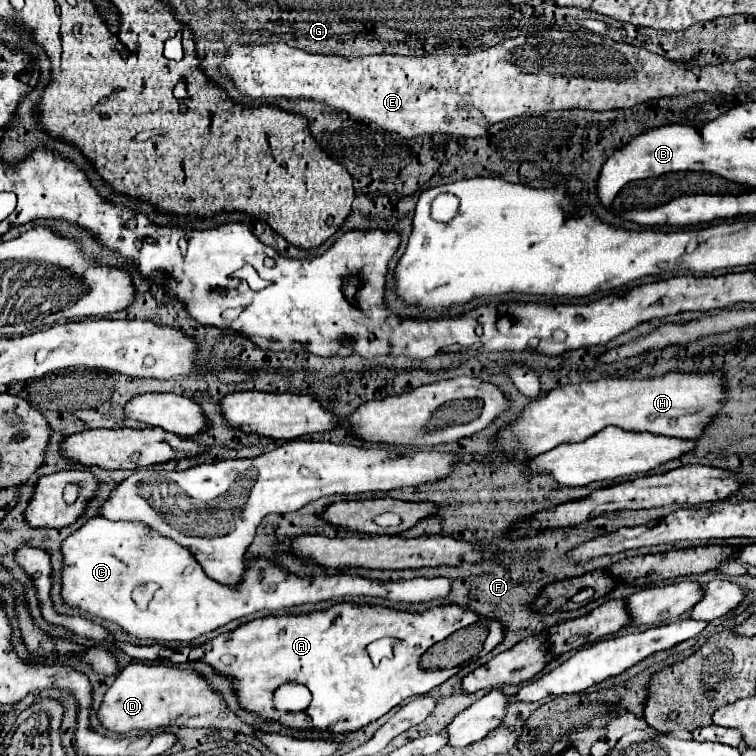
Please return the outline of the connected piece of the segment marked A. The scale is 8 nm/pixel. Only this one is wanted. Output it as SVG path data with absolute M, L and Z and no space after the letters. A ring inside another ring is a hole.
M336 604L322 612L312 614L300 614L300 616L266 616L260 620L252 620L248 624L238 626L236 630L228 634L220 634L214 640L206 642L206 662L216 668L216 672L224 678L232 678L234 694L238 698L238 704L254 714L256 718L264 716L276 716L270 704L270 696L274 688L286 680L298 680L308 684L312 692L312 704L308 712L312 714L312 722L316 724L316 730L326 730L332 734L348 734L364 728L366 724L378 720L386 712L390 712L400 702L416 696L426 694L434 686L446 682L450 676L458 672L458 668L452 670L420 670L420 656L436 642L444 640L452 632L470 626L478 622L478 614L470 610L462 610L458 606L436 606L426 610L424 614L410 614L410 612L398 612L388 610L380 606L354 606L354 604ZM380 638L398 638L400 644L394 648L394 676L382 676L376 666L372 666L370 658L366 656L366 646Z

